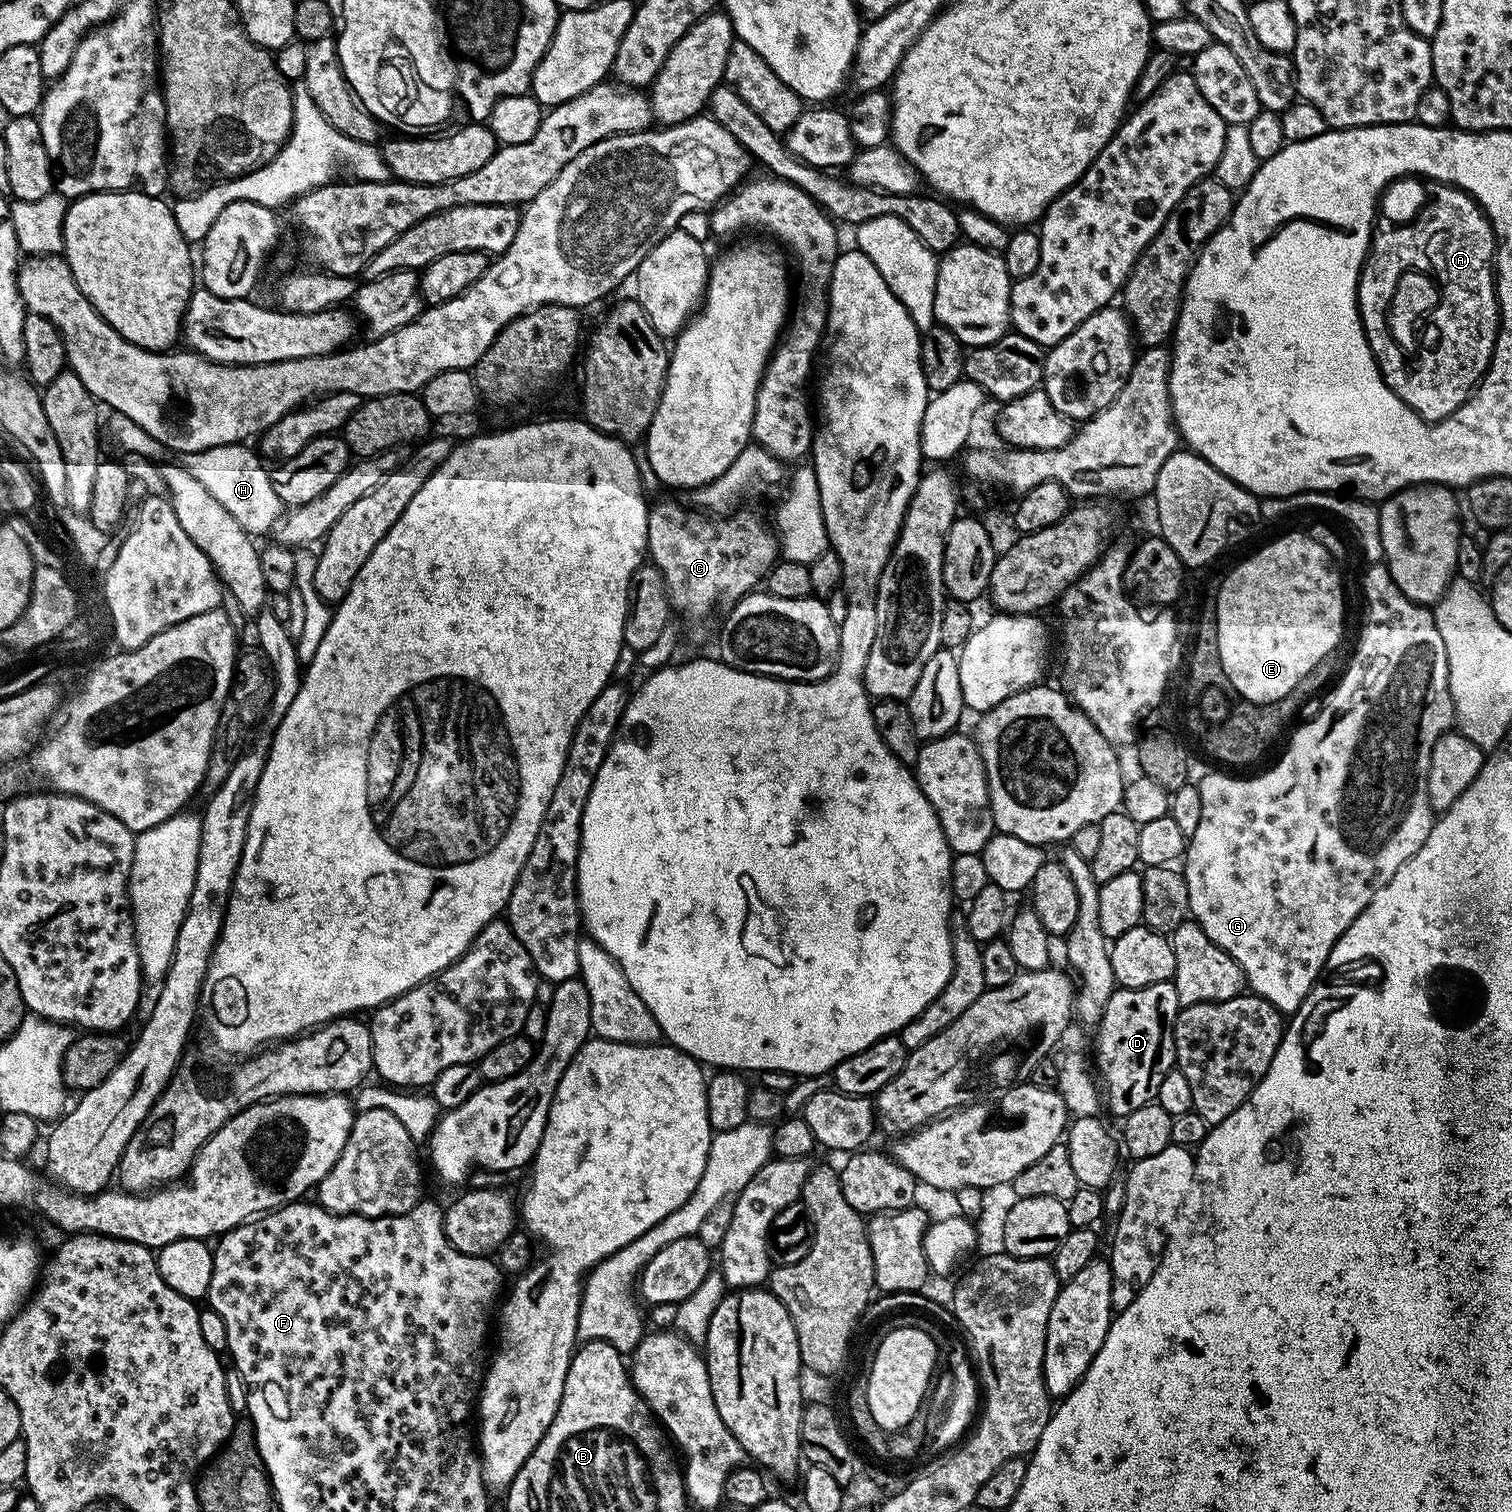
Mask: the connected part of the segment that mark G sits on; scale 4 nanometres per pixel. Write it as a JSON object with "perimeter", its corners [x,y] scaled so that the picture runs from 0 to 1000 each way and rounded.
{"perimeter":[[[910,372],[902,381],[902,394],[905,396],[905,411],[899,418],[899,424],[897,426],[897,432],[886,450],[883,450],[884,456],[876,463],[873,472],[868,476],[865,476],[857,485],[854,485],[854,490],[852,495],[847,500],[847,503],[842,508],[837,509],[834,513],[828,513],[826,516],[819,516],[817,513],[812,513],[810,511],[802,511],[792,516],[795,525],[796,538],[792,544],[792,549],[784,558],[782,567],[782,576],[784,586],[787,589],[788,608],[793,611],[794,614],[802,622],[806,627],[811,628],[823,645],[823,651],[830,658],[840,663],[847,670],[854,671],[859,668],[862,661],[865,659],[869,651],[874,647],[873,642],[876,642],[880,628],[885,620],[906,599],[909,591],[914,589],[940,562],[940,557],[946,552],[948,544],[948,538],[946,533],[946,525],[943,517],[946,512],[946,501],[951,488],[961,481],[963,476],[963,468],[958,453],[958,436],[954,419],[951,419],[949,407],[942,400],[937,399],[930,394],[922,385],[918,374]]]}

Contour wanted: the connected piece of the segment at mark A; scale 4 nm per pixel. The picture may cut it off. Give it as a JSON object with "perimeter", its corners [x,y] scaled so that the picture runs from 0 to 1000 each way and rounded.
{"perimeter":[[[959,123],[951,126],[948,132],[937,142],[935,147],[921,149],[918,146],[912,146],[908,151],[907,160],[905,161],[907,171],[901,176],[930,177],[931,179],[935,179],[937,176],[938,180],[940,177],[950,177],[950,183],[952,183],[952,199],[938,220],[938,232],[935,235],[937,239],[934,239],[935,238],[925,229],[918,217],[915,218],[915,225],[913,225],[913,234],[911,231],[907,233],[918,257],[926,265],[931,266],[941,278],[945,279],[956,278],[976,260],[987,238],[989,220],[992,216],[992,202],[989,200],[988,185],[989,156],[987,155],[987,149],[979,136],[971,128]]]}

